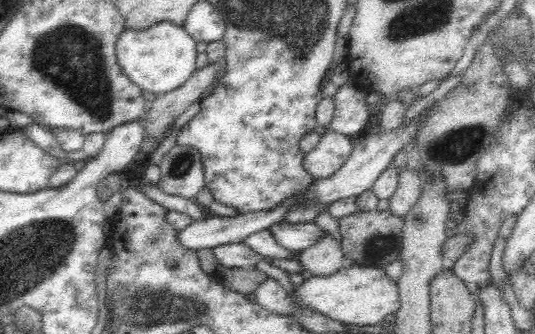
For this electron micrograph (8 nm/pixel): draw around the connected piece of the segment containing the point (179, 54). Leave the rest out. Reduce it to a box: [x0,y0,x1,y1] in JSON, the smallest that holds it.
[116,21,197,95]

